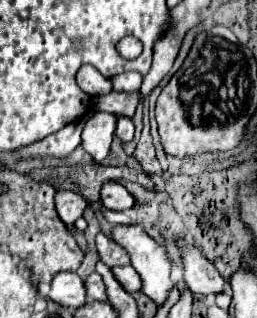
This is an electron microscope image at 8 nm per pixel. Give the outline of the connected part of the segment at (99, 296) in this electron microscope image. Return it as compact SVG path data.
M90 274L90 278L86 280L86 294L88 294L88 300L100 300L104 302L108 296L106 296L106 286L104 286L104 280L100 278L100 274Z

